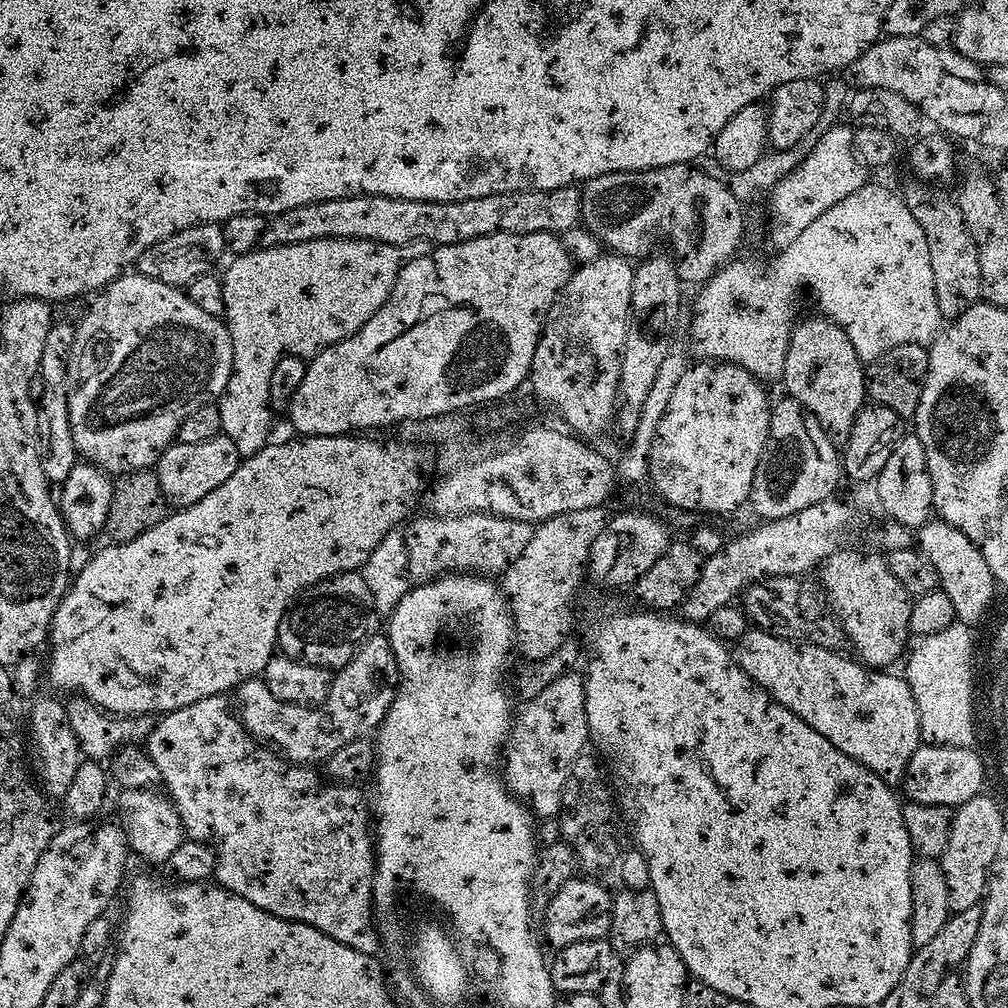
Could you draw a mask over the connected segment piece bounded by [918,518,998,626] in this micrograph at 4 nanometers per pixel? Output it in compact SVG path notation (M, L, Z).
M933 518L918 529L918 547L920 553L938 570L940 579L939 591L942 591L950 598L954 605L954 614L957 621L969 626L976 626L976 623L988 612L992 599L998 593L998 585L994 574L990 574L990 566L986 566L986 558L982 558L982 550L962 534L954 526L944 523L939 518Z

